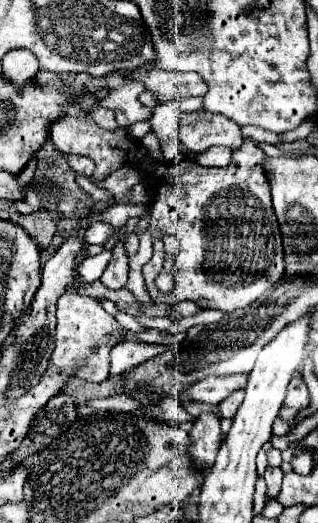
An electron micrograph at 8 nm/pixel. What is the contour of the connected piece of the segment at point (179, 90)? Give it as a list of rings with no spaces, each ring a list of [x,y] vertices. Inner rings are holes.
[[[142,67],[130,73],[132,79],[142,81],[148,91],[156,93],[158,103],[184,99],[190,95],[204,95],[208,85],[202,81],[198,73],[182,73],[182,71],[162,71],[152,67]]]

